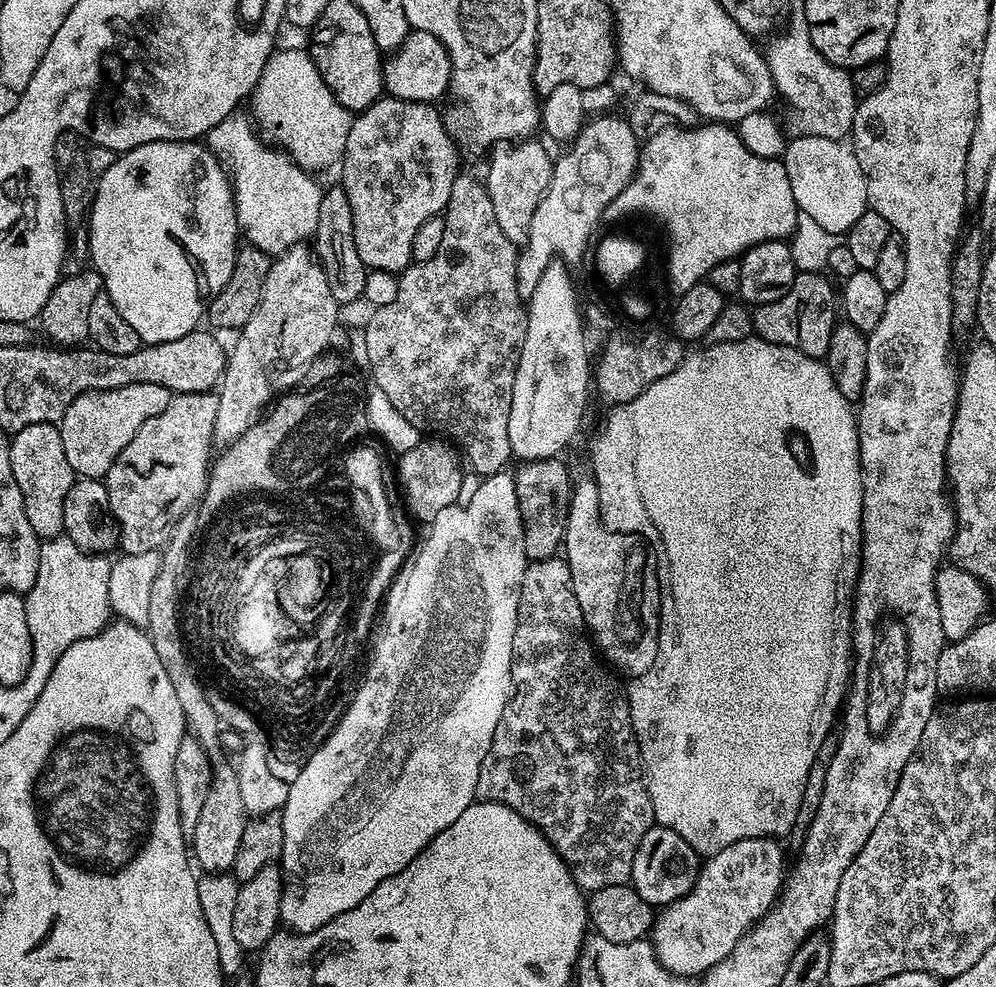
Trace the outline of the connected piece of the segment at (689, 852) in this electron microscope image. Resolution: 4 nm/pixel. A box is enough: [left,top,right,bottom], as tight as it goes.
[630,826,701,904]

